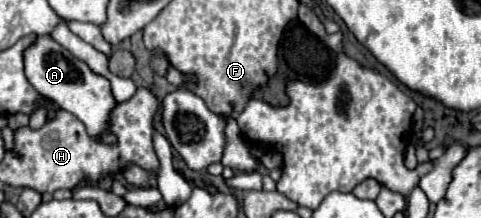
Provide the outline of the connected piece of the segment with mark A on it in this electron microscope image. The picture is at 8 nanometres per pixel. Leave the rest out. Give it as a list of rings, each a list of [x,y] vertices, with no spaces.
[[[40,36],[38,42],[34,42],[34,46],[26,50],[24,66],[26,66],[28,80],[44,98],[50,98],[56,106],[74,114],[86,126],[86,132],[98,142],[116,144],[116,136],[108,132],[110,114],[116,106],[116,100],[110,92],[108,78],[92,72],[86,62],[74,58],[66,48],[62,48],[50,36]]]

